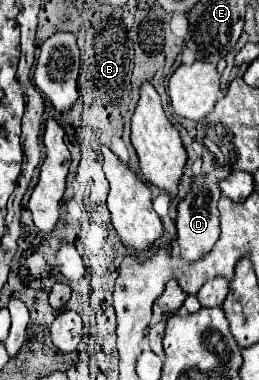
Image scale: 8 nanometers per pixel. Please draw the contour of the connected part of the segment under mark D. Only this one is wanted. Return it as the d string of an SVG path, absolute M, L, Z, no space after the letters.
M197 173L193 175L193 183L191 183L191 191L179 201L177 207L177 243L181 247L181 257L187 261L197 261L201 257L205 257L213 245L217 243L219 237L219 209L217 203L221 199L221 191L219 191L219 181L205 175L205 173Z

